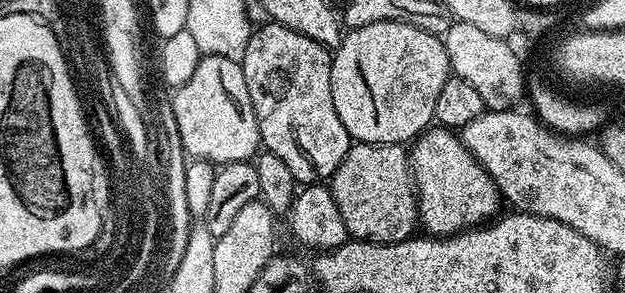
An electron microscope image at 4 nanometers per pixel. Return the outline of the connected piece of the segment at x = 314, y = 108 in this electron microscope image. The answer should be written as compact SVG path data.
M263 23L259 24L257 28L251 32L250 38L248 39L248 51L244 51L244 55L240 62L242 70L244 71L244 83L248 83L248 95L252 99L252 107L256 111L258 136L261 144L264 146L265 152L278 156L278 158L288 166L288 171L292 171L295 182L298 183L314 183L319 179L329 179L333 177L335 171L340 167L344 155L348 155L348 151L352 144L352 138L348 135L344 123L340 123L340 115L336 115L336 103L332 103L331 60L331 50L326 49L323 45L316 43L312 39L308 39L308 35L300 35L300 31L292 31L283 25Z

